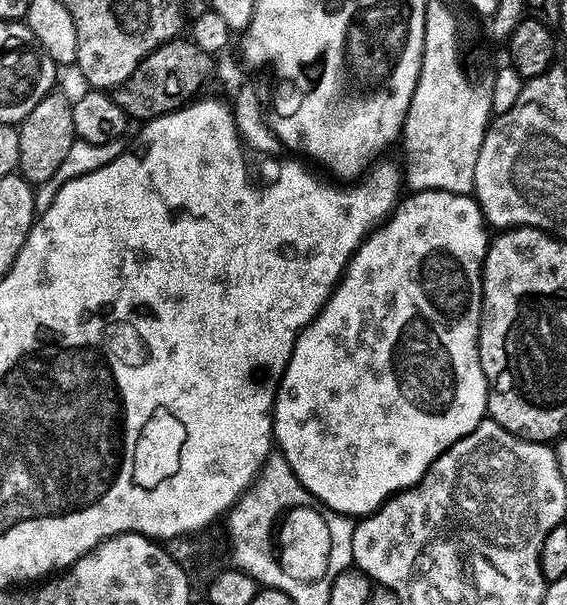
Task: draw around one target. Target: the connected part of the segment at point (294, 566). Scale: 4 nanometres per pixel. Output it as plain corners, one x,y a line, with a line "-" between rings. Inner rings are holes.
283,508
281,514
271,522
267,530
269,550
275,566
281,570
281,578
293,588
313,588
331,578
331,554
333,554
333,534
331,524
325,518
325,510
289,510

